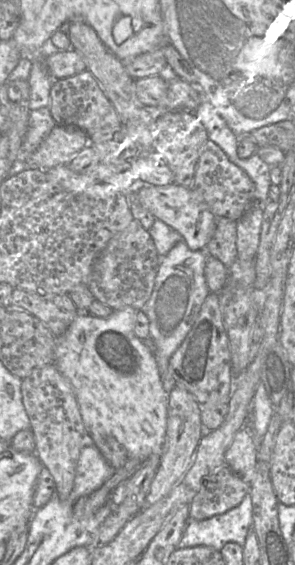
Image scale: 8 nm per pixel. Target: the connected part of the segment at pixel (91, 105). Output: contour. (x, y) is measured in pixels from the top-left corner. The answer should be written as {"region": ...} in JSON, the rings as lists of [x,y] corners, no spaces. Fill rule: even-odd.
{"region":[[[89,70],[54,81],[51,88],[50,111],[57,125],[83,130],[88,135],[91,145],[111,140],[124,125],[99,81]]]}

